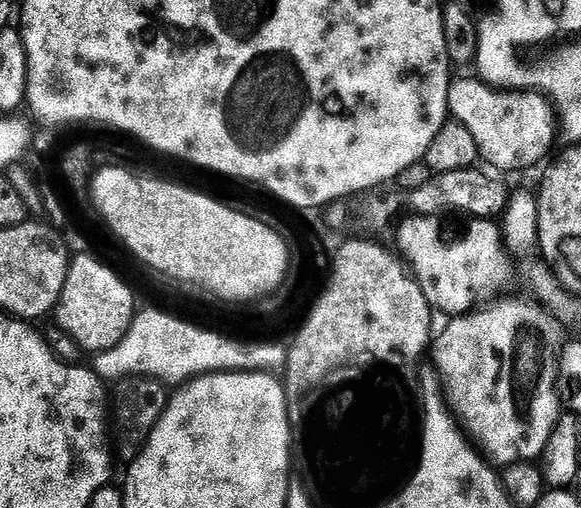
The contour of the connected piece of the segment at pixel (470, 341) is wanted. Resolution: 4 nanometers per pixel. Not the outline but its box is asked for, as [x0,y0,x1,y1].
[432,300,544,466]

